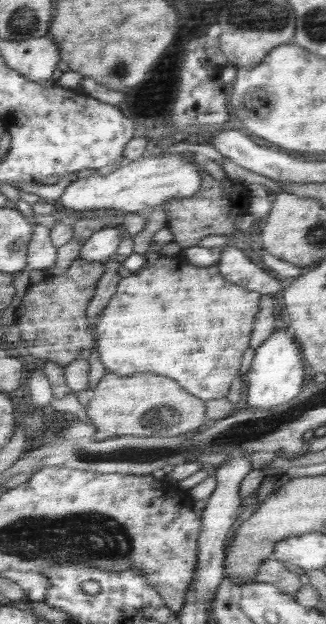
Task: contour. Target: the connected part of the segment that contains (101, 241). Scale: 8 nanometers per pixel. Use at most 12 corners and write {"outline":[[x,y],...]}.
{"outline":[[105,227],[83,242],[78,257],[89,262],[116,257],[122,234]]}

